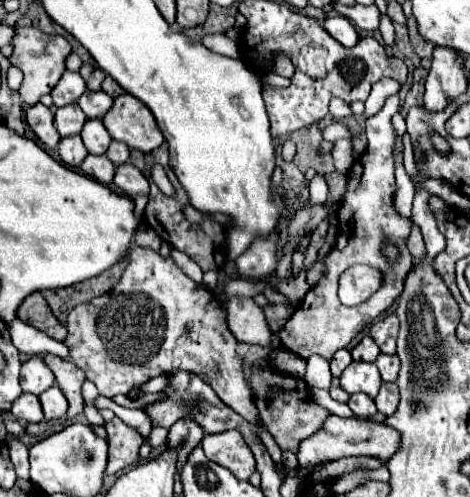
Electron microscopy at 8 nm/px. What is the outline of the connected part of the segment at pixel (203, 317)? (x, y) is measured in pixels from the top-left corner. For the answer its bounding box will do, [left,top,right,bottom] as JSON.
[66,245,258,423]

